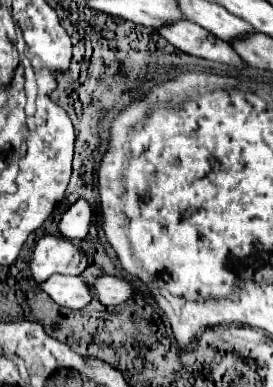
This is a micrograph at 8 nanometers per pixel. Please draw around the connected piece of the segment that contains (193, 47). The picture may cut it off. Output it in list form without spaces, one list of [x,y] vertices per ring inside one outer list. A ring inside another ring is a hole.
[[[180,20],[172,26],[160,28],[158,34],[164,36],[170,44],[174,44],[178,50],[186,54],[200,56],[200,58],[220,62],[220,64],[228,64],[238,70],[246,66],[244,60],[236,54],[236,50],[228,42],[212,36],[212,32],[204,30],[202,26],[196,26],[194,22]]]

